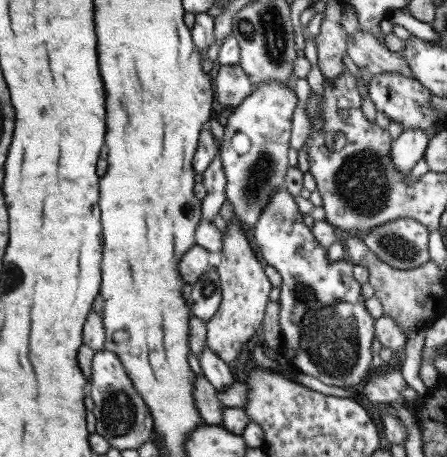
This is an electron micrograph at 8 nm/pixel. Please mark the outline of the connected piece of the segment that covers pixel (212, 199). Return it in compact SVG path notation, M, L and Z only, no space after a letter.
M220 153L214 158L210 167L202 174L202 182L207 189L207 197L203 200L202 218L211 222L220 213L222 205L227 200L228 178L224 171L224 164Z

